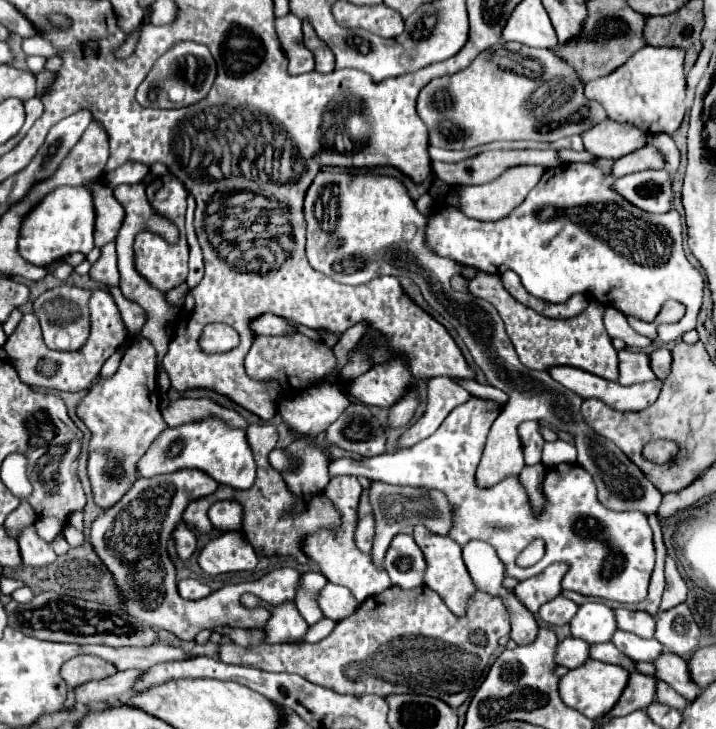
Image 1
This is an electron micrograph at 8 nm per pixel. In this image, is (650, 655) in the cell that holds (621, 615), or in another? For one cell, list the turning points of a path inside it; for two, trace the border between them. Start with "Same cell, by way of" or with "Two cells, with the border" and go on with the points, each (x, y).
Two cells, with the border (619, 629), (623, 630), (624, 632), (631, 632), (637, 634), (638, 636), (641, 636), (645, 639), (654, 639)

